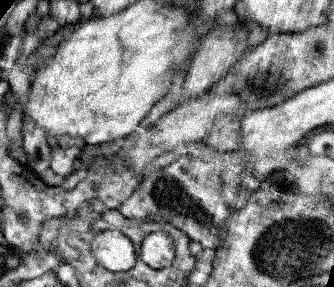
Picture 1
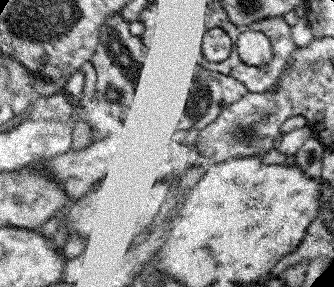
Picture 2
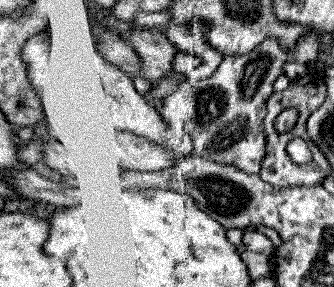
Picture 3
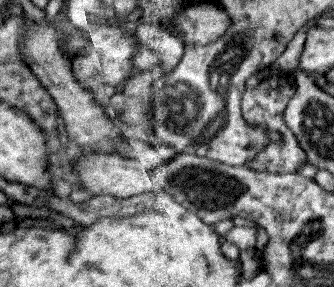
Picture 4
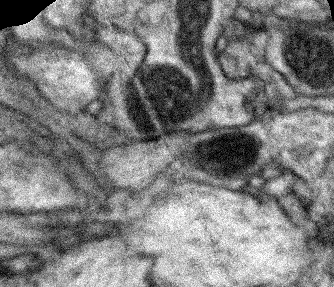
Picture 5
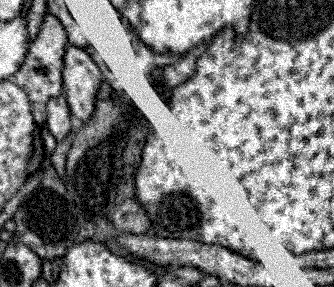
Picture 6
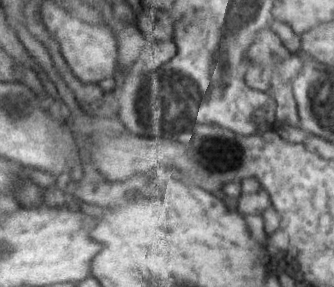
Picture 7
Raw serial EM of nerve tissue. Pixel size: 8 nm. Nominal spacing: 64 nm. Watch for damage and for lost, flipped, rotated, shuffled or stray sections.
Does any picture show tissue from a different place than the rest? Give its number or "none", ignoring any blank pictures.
6

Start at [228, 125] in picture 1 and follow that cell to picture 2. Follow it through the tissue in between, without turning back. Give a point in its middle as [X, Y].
[82, 136]

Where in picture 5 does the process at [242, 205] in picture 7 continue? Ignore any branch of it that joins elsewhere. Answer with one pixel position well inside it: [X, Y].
[280, 187]

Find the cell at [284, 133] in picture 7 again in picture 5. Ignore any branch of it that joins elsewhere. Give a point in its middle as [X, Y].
[299, 103]

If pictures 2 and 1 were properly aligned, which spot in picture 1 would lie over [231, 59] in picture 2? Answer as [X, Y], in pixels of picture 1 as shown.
[140, 239]

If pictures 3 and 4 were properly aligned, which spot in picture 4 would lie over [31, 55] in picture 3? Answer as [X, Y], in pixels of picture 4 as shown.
[45, 67]

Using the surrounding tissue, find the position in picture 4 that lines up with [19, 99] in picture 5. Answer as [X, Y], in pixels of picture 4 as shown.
[49, 73]

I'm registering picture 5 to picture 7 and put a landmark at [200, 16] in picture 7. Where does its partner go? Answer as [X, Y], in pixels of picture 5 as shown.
[154, 6]

